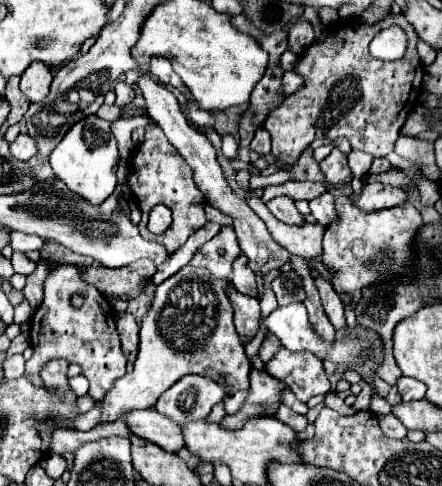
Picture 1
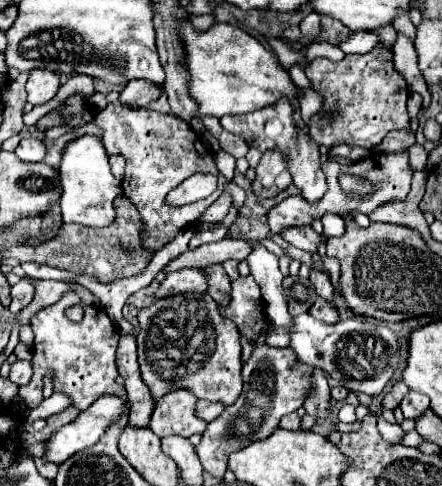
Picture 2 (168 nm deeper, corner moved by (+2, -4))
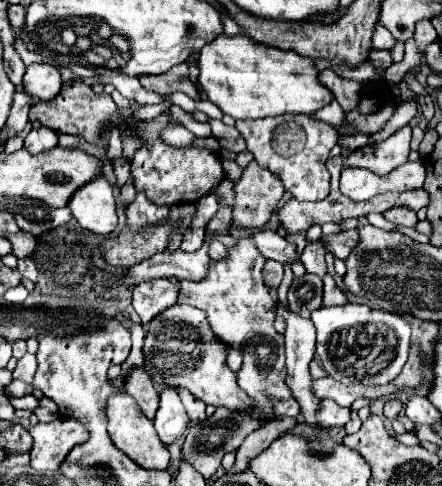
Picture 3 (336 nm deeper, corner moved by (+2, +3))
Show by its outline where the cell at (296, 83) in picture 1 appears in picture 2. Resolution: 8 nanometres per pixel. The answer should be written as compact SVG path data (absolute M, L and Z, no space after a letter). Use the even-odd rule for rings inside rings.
M307 88L307 90L303 90L303 98L301 98L301 102L303 102L303 122L309 124L311 116L317 114L317 112L323 108L321 94L315 92L315 90L311 90L311 88Z

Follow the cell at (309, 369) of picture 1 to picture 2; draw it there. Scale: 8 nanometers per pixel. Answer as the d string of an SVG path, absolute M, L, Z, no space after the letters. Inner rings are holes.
M317 368L313 372L313 392L307 396L305 400L305 410L309 416L313 416L315 420L323 420L329 414L329 402L331 402L331 394L329 394L329 384L325 374Z

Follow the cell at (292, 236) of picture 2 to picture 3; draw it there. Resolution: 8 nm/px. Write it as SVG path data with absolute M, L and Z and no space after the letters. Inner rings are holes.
M341 231L341 233L335 233L335 235L321 235L319 243L325 243L325 249L329 253L333 253L335 257L339 259L345 259L353 245L357 243L357 231Z

